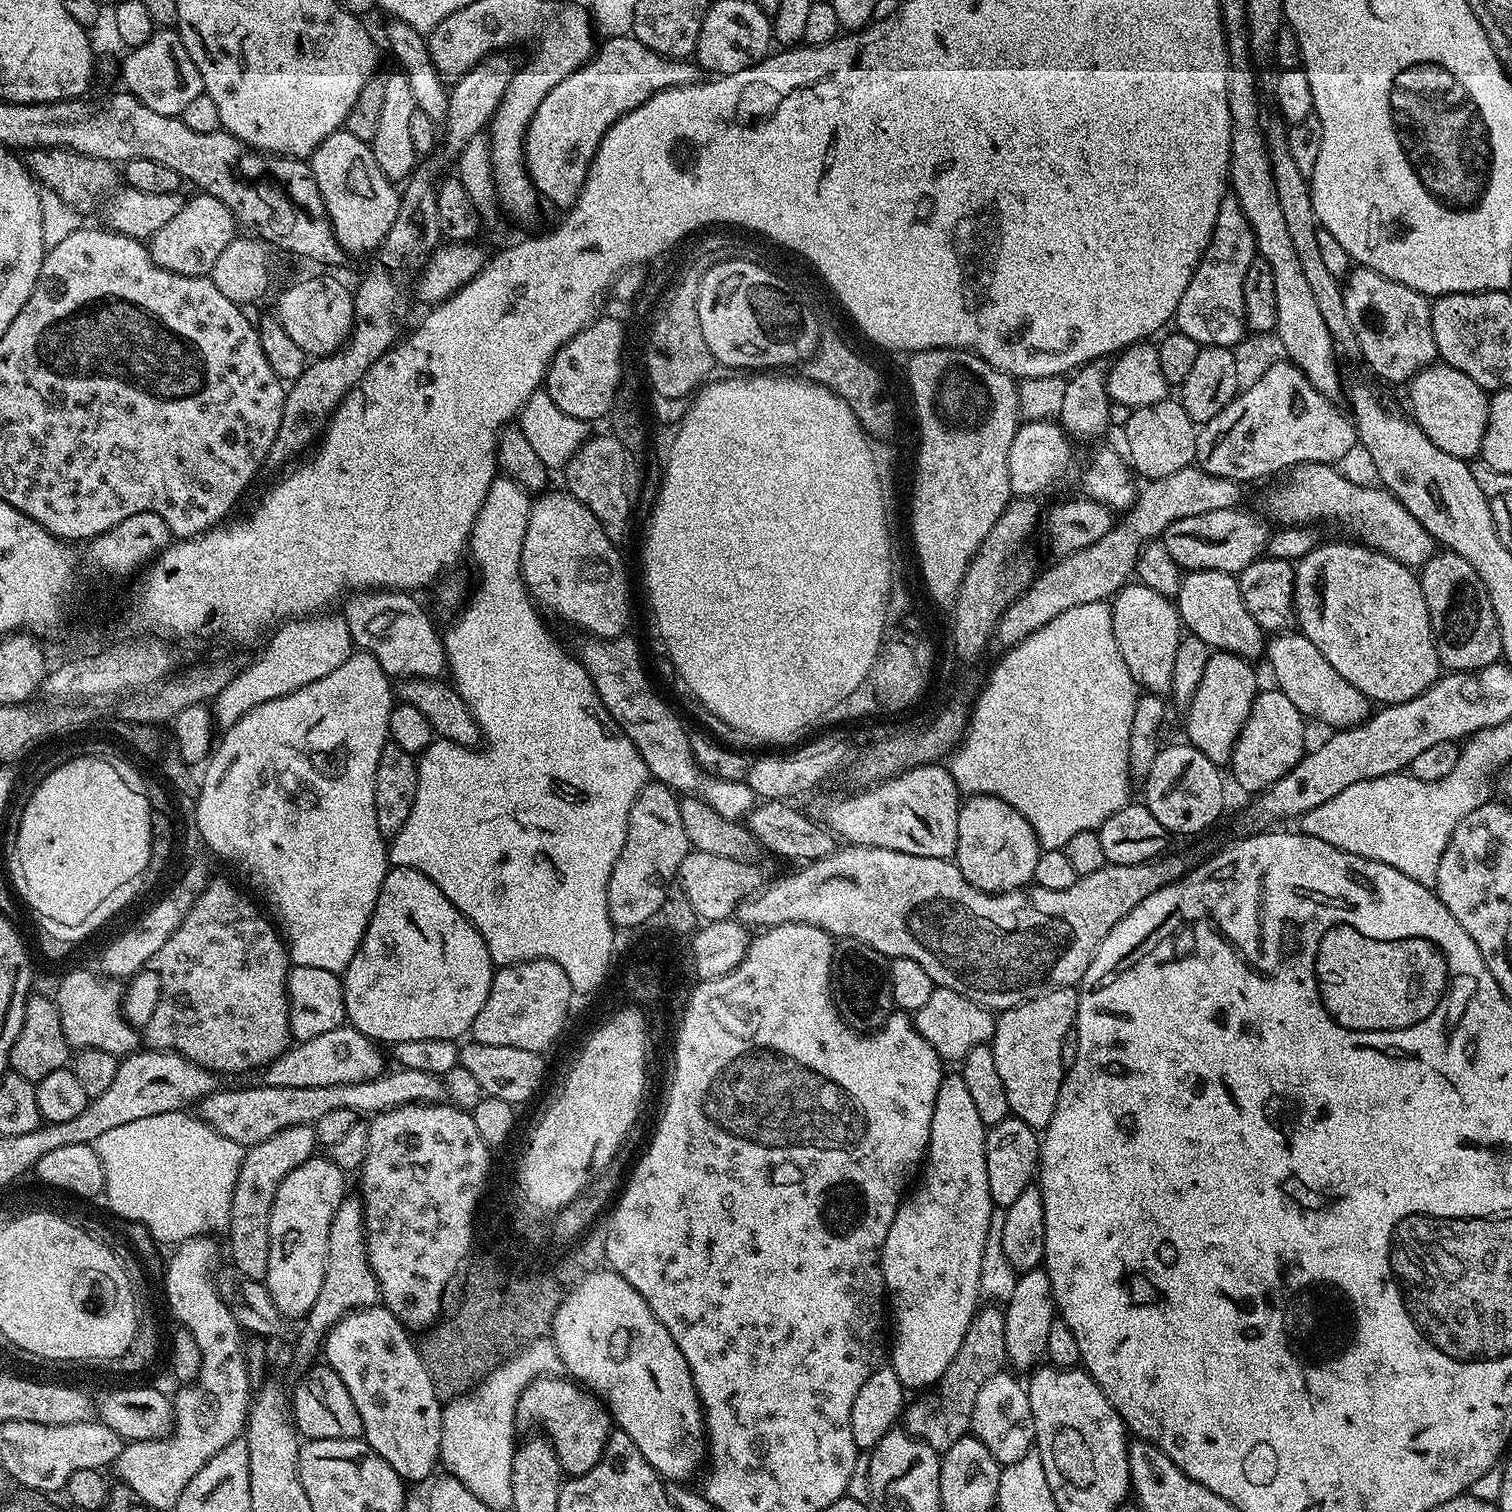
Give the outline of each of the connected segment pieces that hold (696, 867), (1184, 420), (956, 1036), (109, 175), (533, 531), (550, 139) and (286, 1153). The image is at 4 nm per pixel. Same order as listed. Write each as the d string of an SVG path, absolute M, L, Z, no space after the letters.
M689 851L678 873L678 884L690 900L690 905L701 921L726 920L735 913L742 901L761 887L760 872L755 863L724 858L719 854Z
M1169 398L1162 402L1154 402L1150 406L1133 408L1130 422L1126 422L1122 429L1122 436L1125 446L1128 447L1126 456L1135 475L1144 480L1153 480L1166 478L1166 474L1174 474L1183 468L1193 467L1197 431L1197 425L1192 423L1190 414L1186 414L1179 399Z
M939 986L930 994L926 1006L915 1012L914 1023L918 1034L922 1034L922 1038L926 1038L930 1046L934 1046L940 1059L945 1062L963 1061L964 1056L974 1050L974 1046L988 1044L996 1033L996 1016L989 1009L970 1002L970 998L958 994L958 990Z
M31 148L25 153L24 161L39 183L58 193L64 202L81 214L88 214L95 205L97 207L120 182L119 171L111 161L82 155L72 149Z
M545 491L532 501L530 522L526 526L526 538L522 542L520 574L528 595L537 605L553 608L562 619L576 628L588 632L589 637L601 640L615 640L625 635L628 629L628 572L624 569L621 549L606 538L606 530L590 514L582 502L578 502L567 491Z
M631 34L607 37L597 47L591 60L574 70L574 74L562 78L562 82L558 82L558 86L554 86L554 90L542 98L542 106L534 110L534 118L528 123L528 134L524 138L524 166L528 169L528 177L532 179L537 193L543 199L545 196L556 208L571 208L586 182L588 167L596 157L606 130L610 130L627 112L642 106L642 102L654 94L667 88L681 88L697 83L701 76L701 69L691 59L672 60L668 56L659 56L654 50L642 46L642 42L638 42Z
M303 1124L280 1130L278 1134L266 1138L266 1142L253 1144L245 1151L244 1161L238 1170L238 1182L234 1182L234 1198L230 1198L230 1218L226 1229L226 1252L232 1255L231 1267L243 1279L267 1281L270 1266L270 1206L274 1204L274 1194L278 1194L282 1178L286 1178L290 1170L302 1166L302 1162L312 1159L317 1148L315 1127Z

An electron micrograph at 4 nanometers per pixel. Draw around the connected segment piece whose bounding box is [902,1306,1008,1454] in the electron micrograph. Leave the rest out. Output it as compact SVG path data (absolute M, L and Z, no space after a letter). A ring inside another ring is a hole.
M988 1306L992 1308L977 1307L976 1316L970 1322L966 1330L966 1338L962 1338L962 1346L958 1346L958 1354L954 1354L954 1362L946 1366L946 1374L931 1388L921 1391L916 1401L909 1403L902 1413L902 1427L914 1438L930 1445L935 1452L943 1454L958 1442L958 1438L969 1435L972 1426L972 1411L974 1410L974 1398L979 1384L986 1382L986 1378L994 1378L1005 1367L1008 1355L1006 1354L1006 1322L1004 1321L1004 1309L1000 1306Z

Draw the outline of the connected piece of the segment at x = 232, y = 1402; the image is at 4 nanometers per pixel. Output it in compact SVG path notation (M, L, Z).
M211 1235L206 1236L196 1236L193 1240L183 1241L175 1249L176 1252L168 1260L168 1269L164 1272L164 1296L168 1299L168 1308L172 1311L172 1316L177 1321L175 1322L179 1327L184 1328L186 1331L189 1331L193 1335L193 1338L198 1342L198 1347L201 1350L201 1368L199 1374L194 1382L191 1384L183 1385L180 1388L180 1392L177 1396L173 1397L173 1435L171 1437L164 1437L162 1439L154 1440L137 1440L131 1441L125 1445L125 1448L122 1454L116 1459L114 1465L114 1471L119 1475L119 1481L129 1488L129 1491L142 1503L144 1506L149 1509L156 1510L168 1510L171 1511L175 1509L178 1502L178 1498L181 1497L182 1490L186 1488L186 1484L190 1482L191 1478L194 1478L194 1474L198 1472L216 1454L219 1450L224 1449L230 1444L230 1442L239 1439L243 1432L245 1431L247 1425L247 1418L251 1407L252 1401L252 1385L249 1382L248 1374L248 1364L245 1362L244 1358L244 1349L246 1347L245 1337L242 1335L242 1329L240 1323L234 1318L234 1314L226 1306L226 1302L222 1302L222 1298L218 1294L216 1289L216 1282L214 1279L214 1273L217 1271L218 1265L221 1263L220 1252L222 1256L222 1248L215 1244L213 1237Z

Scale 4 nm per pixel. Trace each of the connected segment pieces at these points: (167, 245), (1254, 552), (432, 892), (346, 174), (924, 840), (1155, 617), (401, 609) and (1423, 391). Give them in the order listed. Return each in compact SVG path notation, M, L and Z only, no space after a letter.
M196 194L196 197L185 199L182 210L162 226L147 241L146 247L153 262L159 268L170 270L183 276L208 276L213 266L222 258L222 250L237 239L238 225L232 212L218 198Z
M1236 508L1214 510L1194 518L1182 518L1164 532L1162 543L1170 550L1170 558L1182 570L1218 570L1239 574L1250 562L1261 559L1268 547L1270 528L1256 516Z
M392 866L384 875L384 881L378 890L378 902L374 902L374 910L368 919L362 942L358 946L354 958L350 958L350 966L342 973L344 1015L351 1027L357 1028L359 1032L366 1034L381 1045L385 1044L384 1046L391 1046L398 1042L410 1042L418 1038L446 1038L447 1040L459 1041L460 1035L463 1032L465 1035L471 1029L474 1018L478 1018L478 1010L482 1010L482 1002L486 1002L486 998L490 994L493 975L494 965L490 958L490 950L486 946L482 934L478 934L475 926L453 906L450 898L446 898L446 894L442 894L442 890L438 890L438 886L434 886L434 882L430 878L426 878L426 874L413 868Z
M343 130L330 134L321 142L316 151L310 157L312 173L318 182L318 190L322 194L324 211L328 213L328 220L332 223L332 229L336 240L345 253L372 252L375 253L384 243L390 226L394 226L394 218L398 218L398 206L400 205L400 192L397 185L382 174L382 166L372 153L369 141L354 138L354 134Z
M936 762L920 764L909 772L883 779L863 790L865 792L832 800L824 808L823 823L841 841L918 854L922 858L947 860L955 857L962 793L947 767Z
M1129 582L1112 597L1112 625L1114 626L1114 642L1118 642L1118 650L1122 654L1122 662L1126 662L1126 670L1136 679L1137 685L1148 694L1168 694L1171 690L1171 670L1174 667L1174 654L1182 637L1180 614L1169 597L1150 590L1139 582Z
M365 590L343 601L342 619L348 623L353 645L361 652L369 652L389 678L430 680L443 677L448 667L441 633L436 633L431 618L416 598L395 590Z
M1437 362L1413 376L1406 391L1408 404L1412 407L1411 419L1438 450L1446 450L1446 454L1454 454L1460 460L1471 461L1479 457L1482 438L1486 434L1490 396L1474 382L1474 378L1466 378L1462 370Z

